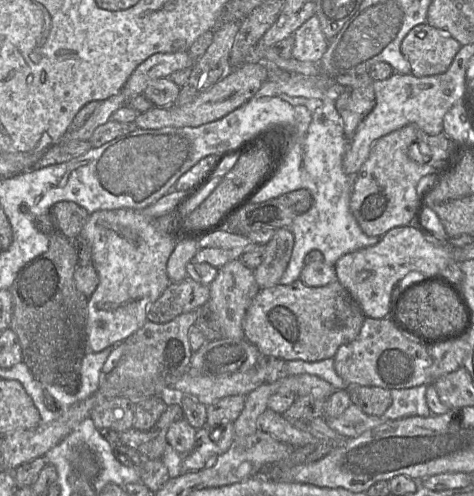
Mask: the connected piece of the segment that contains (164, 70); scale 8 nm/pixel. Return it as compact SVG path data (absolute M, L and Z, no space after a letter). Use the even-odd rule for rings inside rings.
M187 51L156 53L142 62L131 74L122 92L125 105L143 94L147 85L155 79L167 78L172 73L192 67L192 59Z

